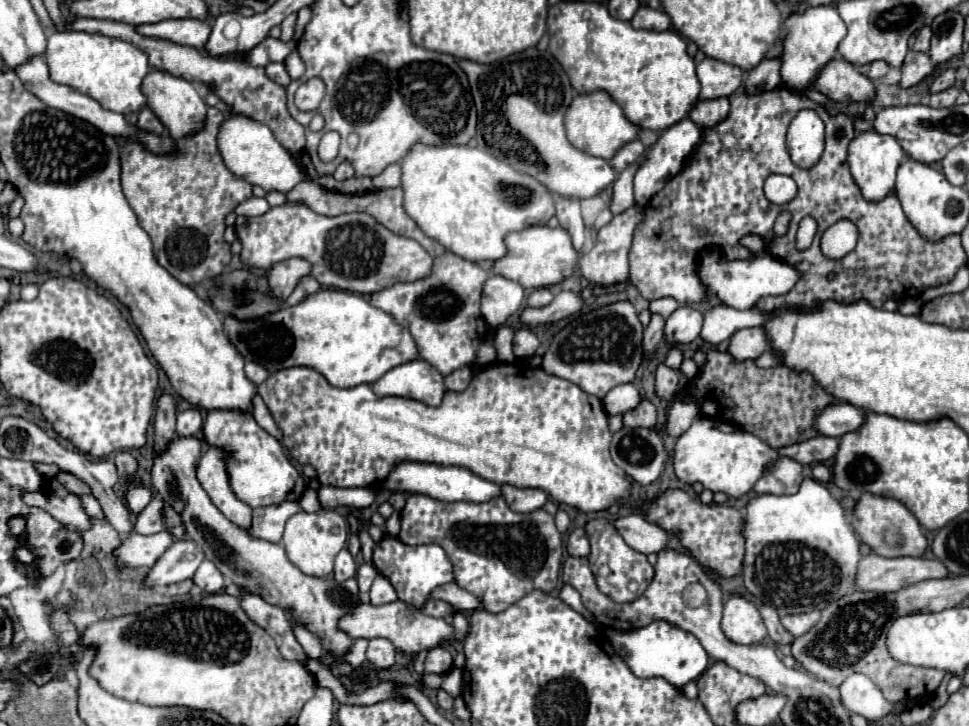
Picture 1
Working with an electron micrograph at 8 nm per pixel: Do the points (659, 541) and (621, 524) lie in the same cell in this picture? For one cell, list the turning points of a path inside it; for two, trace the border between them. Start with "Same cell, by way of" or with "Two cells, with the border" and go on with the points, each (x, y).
Same cell, by way of (635, 526)

